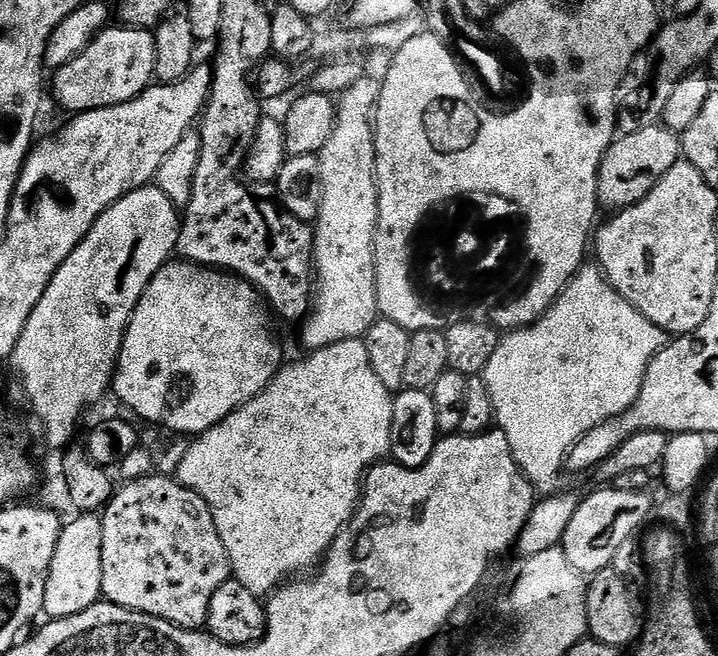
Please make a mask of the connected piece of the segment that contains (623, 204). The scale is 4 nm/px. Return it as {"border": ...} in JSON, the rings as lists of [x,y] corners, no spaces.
{"border":[[[663,123],[644,124],[632,132],[617,135],[606,150],[600,163],[600,177],[598,178],[599,203],[608,210],[628,208],[632,204],[642,202],[650,190],[682,159],[681,137],[665,128]]]}

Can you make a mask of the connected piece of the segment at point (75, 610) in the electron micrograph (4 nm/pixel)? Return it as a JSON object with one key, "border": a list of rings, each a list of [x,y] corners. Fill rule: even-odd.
{"border":[[[85,512],[63,525],[58,538],[58,546],[54,546],[54,558],[50,562],[50,574],[46,578],[46,594],[44,595],[45,617],[61,620],[74,614],[82,614],[90,606],[94,606],[102,596],[102,522],[94,512]]]}

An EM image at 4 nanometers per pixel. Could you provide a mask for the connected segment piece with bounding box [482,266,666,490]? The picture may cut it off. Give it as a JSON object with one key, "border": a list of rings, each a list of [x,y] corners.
{"border":[[[596,266],[581,268],[574,279],[564,287],[562,294],[552,304],[552,309],[539,320],[526,328],[517,328],[501,335],[498,350],[494,350],[494,358],[490,358],[490,362],[484,367],[482,375],[484,385],[490,390],[490,398],[494,402],[496,424],[499,431],[506,434],[506,442],[510,442],[510,450],[514,454],[517,466],[524,471],[524,478],[534,486],[545,484],[548,490],[559,489],[556,487],[560,484],[560,471],[564,468],[564,459],[567,456],[569,459],[577,442],[590,430],[594,430],[594,426],[612,420],[616,416],[621,416],[636,401],[644,381],[644,375],[648,372],[648,367],[652,365],[652,359],[659,354],[665,343],[666,333],[658,326],[654,326],[654,322],[650,322],[650,318],[646,318],[630,302],[626,302],[626,298],[622,298],[622,294],[618,294],[612,289],[612,285],[604,277],[604,273]]]}

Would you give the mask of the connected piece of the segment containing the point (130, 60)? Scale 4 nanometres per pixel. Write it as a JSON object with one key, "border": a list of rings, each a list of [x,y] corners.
{"border":[[[109,26],[92,39],[90,46],[66,66],[55,69],[50,92],[68,114],[89,112],[95,108],[118,106],[141,95],[156,75],[156,38],[146,28]]]}

